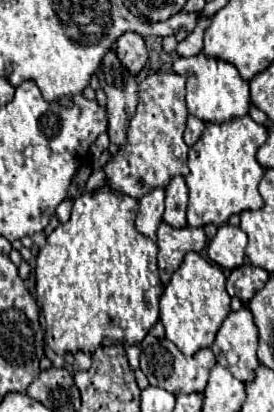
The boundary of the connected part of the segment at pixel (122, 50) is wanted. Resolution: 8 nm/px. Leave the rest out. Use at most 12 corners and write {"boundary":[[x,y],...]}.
{"boundary":[[134,32],[118,38],[116,54],[132,76],[148,60],[144,38]]}

